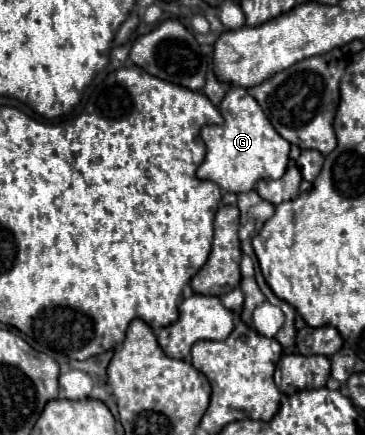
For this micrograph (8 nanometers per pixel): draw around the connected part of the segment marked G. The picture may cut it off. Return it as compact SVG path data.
M232 86L224 100L220 102L220 114L224 116L224 124L222 126L210 126L212 130L204 130L202 128L202 140L206 144L206 158L198 168L198 178L202 180L212 180L216 182L220 188L240 194L240 192L250 192L258 180L264 178L280 178L288 166L288 152L290 152L290 144L272 128L270 120L266 118L264 110L260 108L260 104L246 92L246 88L240 86Z

